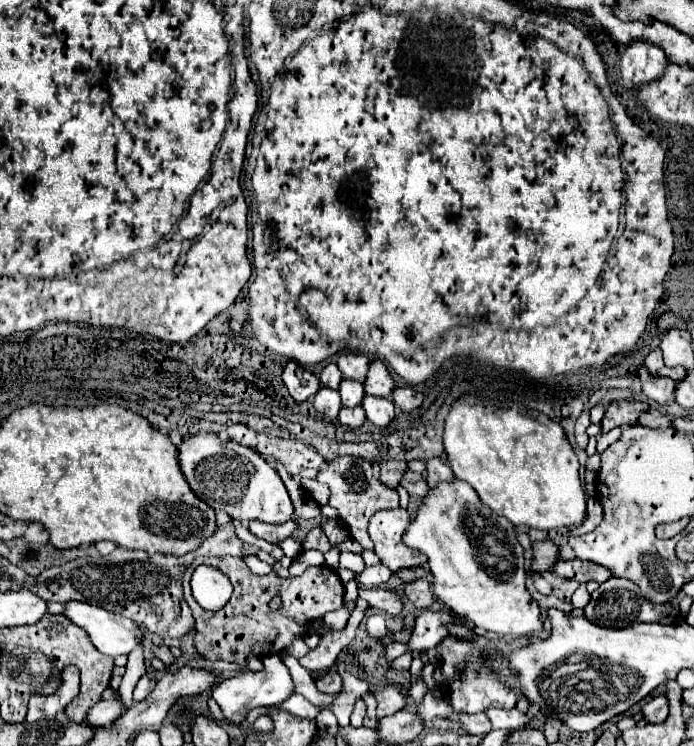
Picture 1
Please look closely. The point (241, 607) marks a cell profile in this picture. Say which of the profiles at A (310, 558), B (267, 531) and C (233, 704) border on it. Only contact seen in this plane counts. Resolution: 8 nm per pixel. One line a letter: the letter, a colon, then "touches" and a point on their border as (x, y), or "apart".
A: touches (306, 568)
B: apart
C: touches (271, 654)

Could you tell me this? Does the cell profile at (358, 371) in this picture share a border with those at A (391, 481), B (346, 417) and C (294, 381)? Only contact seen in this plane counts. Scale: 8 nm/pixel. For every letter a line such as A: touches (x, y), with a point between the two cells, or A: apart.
A: apart
B: apart
C: apart

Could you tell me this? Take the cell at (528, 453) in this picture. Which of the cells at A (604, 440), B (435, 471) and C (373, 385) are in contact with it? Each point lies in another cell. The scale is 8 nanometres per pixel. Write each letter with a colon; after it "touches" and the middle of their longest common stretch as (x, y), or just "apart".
A: apart
B: touches (451, 470)
C: apart

